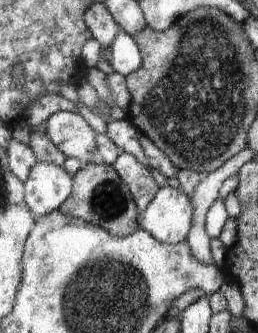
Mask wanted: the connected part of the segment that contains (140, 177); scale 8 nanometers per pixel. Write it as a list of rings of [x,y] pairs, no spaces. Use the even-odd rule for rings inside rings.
[[[119,147],[118,150],[120,154],[118,154],[118,158],[116,158],[112,168],[116,170],[116,174],[128,186],[130,194],[132,194],[132,198],[134,198],[134,202],[136,202],[136,207],[138,208],[138,217],[140,217],[140,214],[152,202],[152,198],[154,198],[154,194],[156,194],[159,186],[148,168],[142,166],[132,154],[124,152]]]

